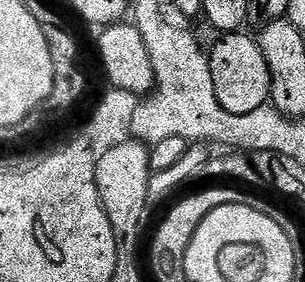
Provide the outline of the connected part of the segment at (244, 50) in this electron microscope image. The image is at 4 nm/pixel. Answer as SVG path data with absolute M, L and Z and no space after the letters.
M244 32L226 33L219 43L215 43L213 50L208 52L211 80L215 82L215 95L223 111L231 111L236 117L251 117L260 114L261 108L270 104L271 75L267 71L267 59L263 59L263 51L256 40L244 37Z

